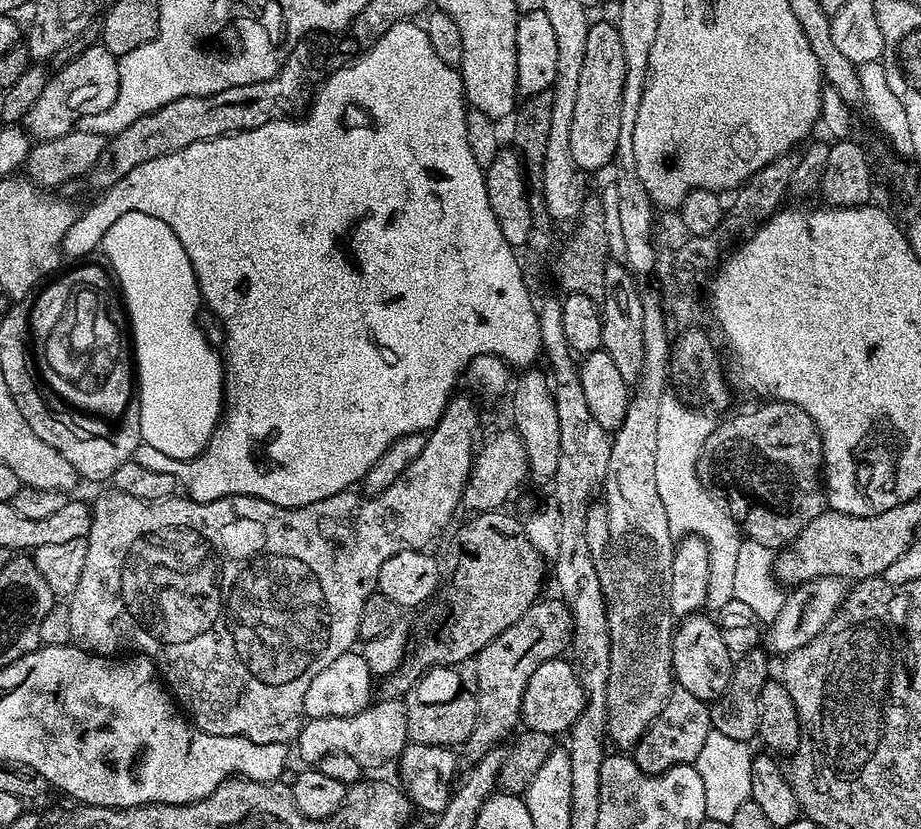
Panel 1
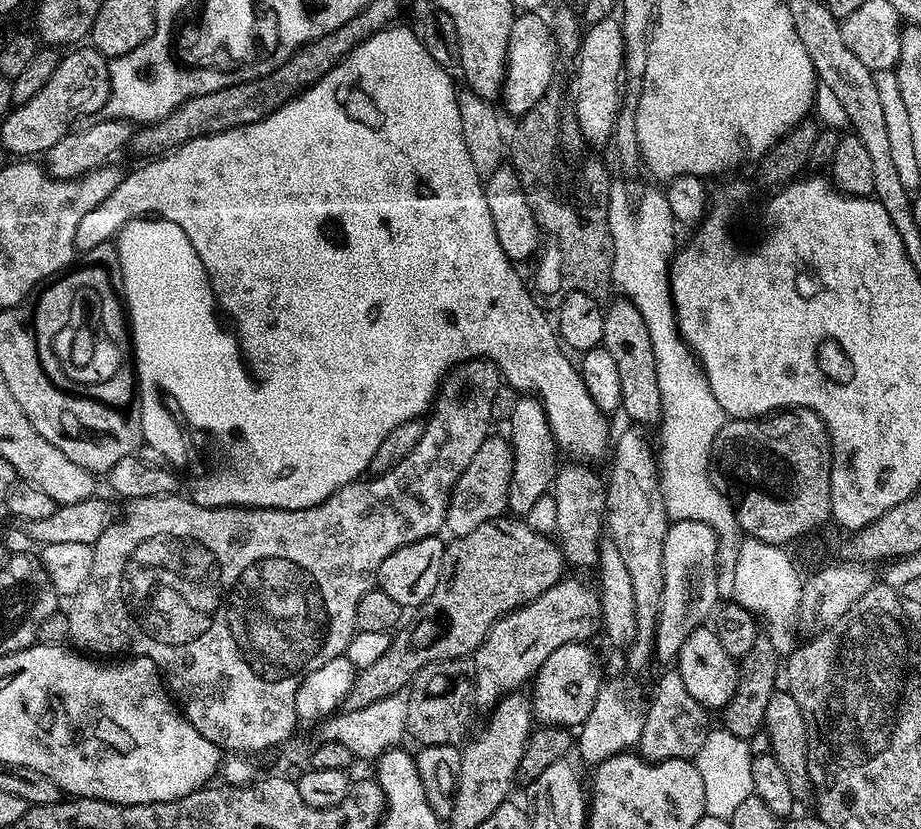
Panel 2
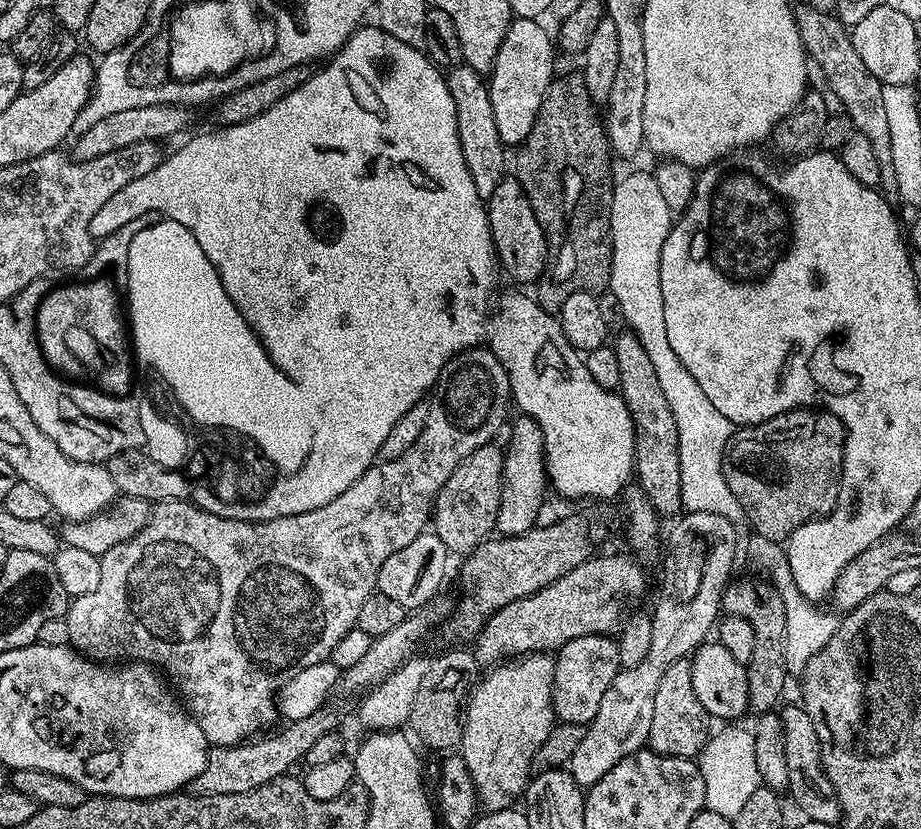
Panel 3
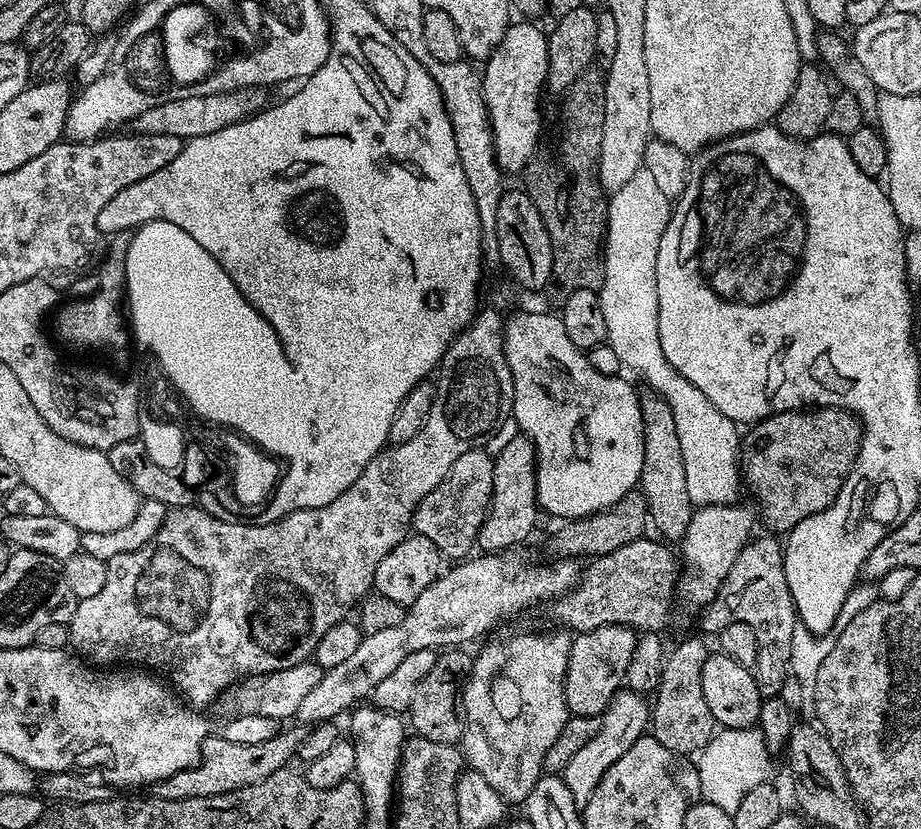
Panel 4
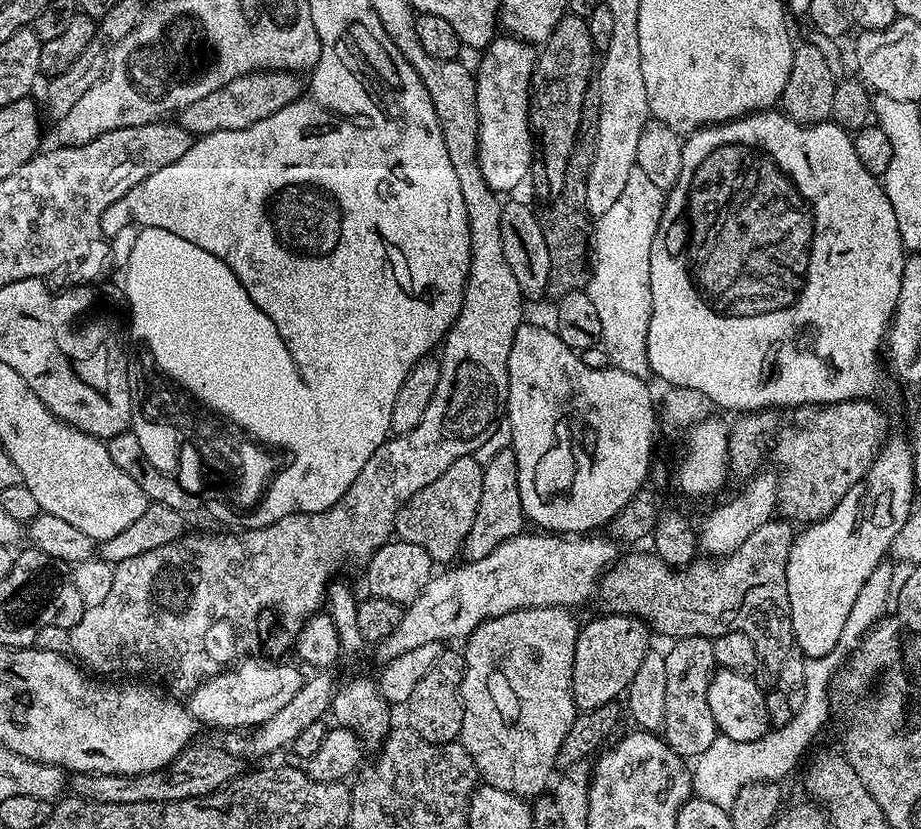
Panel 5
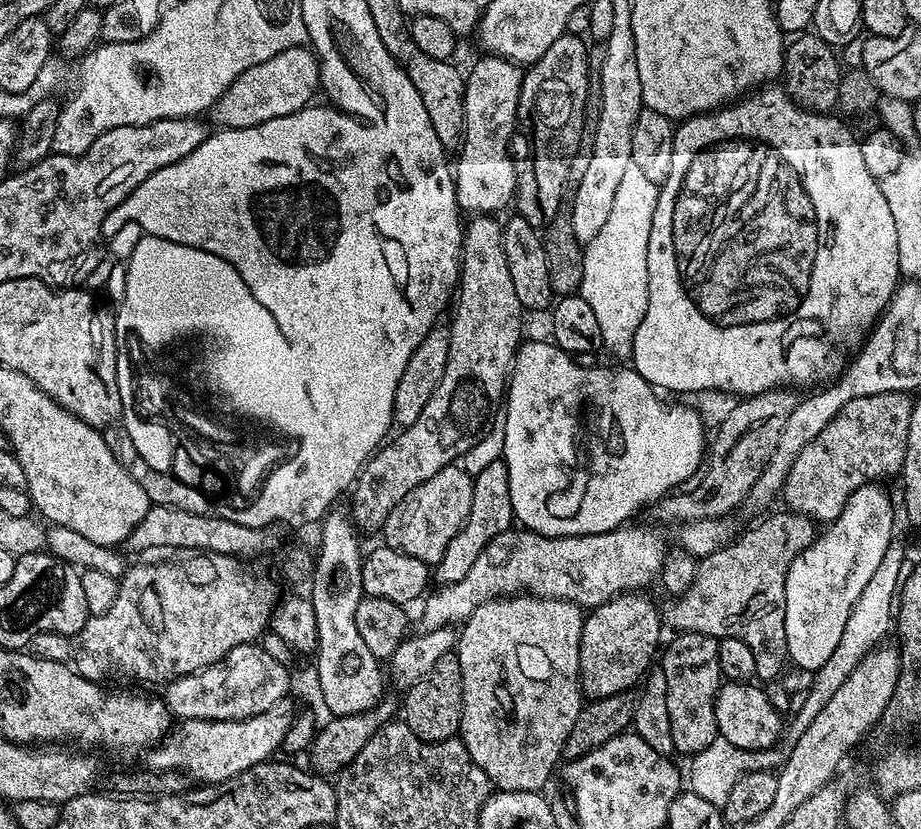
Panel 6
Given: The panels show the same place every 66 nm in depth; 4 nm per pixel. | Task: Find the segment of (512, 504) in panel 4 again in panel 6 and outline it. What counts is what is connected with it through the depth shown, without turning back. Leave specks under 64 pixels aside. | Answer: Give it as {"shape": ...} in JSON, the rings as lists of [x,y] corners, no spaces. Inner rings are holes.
{"shape":[[[499,459],[490,462],[490,466],[486,466],[486,470],[475,473],[474,502],[470,506],[470,514],[466,518],[462,530],[458,530],[458,534],[454,534],[454,538],[450,538],[450,546],[446,546],[446,554],[442,554],[440,561],[434,565],[435,583],[443,586],[466,578],[466,574],[470,574],[470,566],[474,566],[478,554],[482,554],[482,550],[486,550],[488,543],[494,538],[498,538],[498,534],[509,531],[513,524],[510,478],[503,459]]]}

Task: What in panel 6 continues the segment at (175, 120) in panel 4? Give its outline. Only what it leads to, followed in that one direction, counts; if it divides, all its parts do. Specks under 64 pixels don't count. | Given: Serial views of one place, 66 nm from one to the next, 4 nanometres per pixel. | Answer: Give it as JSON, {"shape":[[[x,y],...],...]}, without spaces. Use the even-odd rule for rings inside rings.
{"shape":[[[311,47],[282,50],[282,54],[266,58],[266,62],[242,70],[242,74],[230,82],[227,90],[212,103],[211,123],[221,129],[249,128],[270,122],[270,118],[286,118],[286,114],[309,107],[321,88],[320,62]]]}

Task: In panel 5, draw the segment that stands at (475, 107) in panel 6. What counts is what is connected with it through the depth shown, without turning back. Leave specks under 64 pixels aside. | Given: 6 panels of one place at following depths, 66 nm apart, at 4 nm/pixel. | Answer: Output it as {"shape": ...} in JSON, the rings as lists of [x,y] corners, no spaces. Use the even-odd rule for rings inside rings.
{"shape":[[[510,34],[497,35],[479,53],[480,65],[475,65],[476,105],[478,106],[478,156],[487,185],[498,194],[512,192],[534,168],[534,141],[528,126],[528,97],[532,95],[532,75],[536,69],[537,49]]]}

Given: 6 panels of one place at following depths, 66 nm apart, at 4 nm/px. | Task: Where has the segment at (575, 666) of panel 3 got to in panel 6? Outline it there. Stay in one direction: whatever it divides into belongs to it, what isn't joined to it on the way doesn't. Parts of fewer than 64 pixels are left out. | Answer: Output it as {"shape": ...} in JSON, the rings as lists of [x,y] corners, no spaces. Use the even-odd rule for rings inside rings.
{"shape":[[[621,594],[615,596],[614,599],[607,600],[605,604],[591,609],[591,611],[585,615],[584,625],[582,626],[582,642],[580,643],[580,686],[585,697],[591,698],[592,700],[601,700],[602,698],[613,696],[619,692],[627,692],[629,690],[635,689],[637,685],[643,681],[649,669],[653,667],[654,661],[652,661],[652,659],[654,659],[655,656],[657,659],[658,649],[661,647],[660,628],[662,629],[662,612],[659,607],[655,608],[655,606],[652,605],[651,602],[642,595],[644,594]]]}

